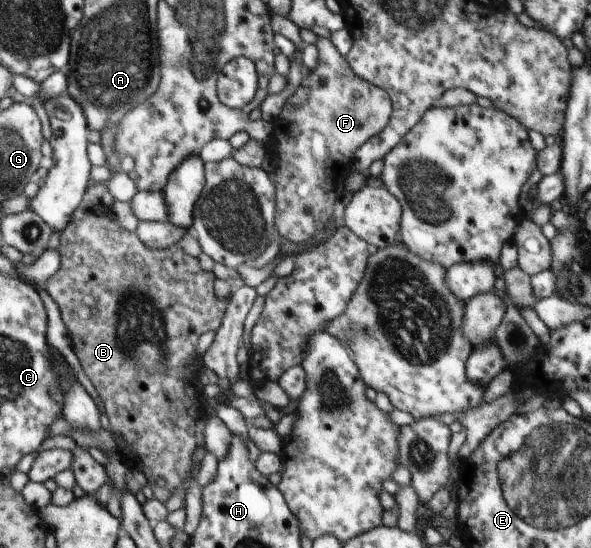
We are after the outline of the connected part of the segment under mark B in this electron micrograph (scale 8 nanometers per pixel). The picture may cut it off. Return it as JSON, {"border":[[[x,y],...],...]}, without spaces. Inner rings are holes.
{"border":[[[95,206],[92,208],[93,212],[90,212],[86,218],[76,219],[68,225],[68,228],[60,233],[60,245],[58,246],[58,254],[60,254],[60,268],[58,272],[48,280],[44,282],[44,290],[47,290],[48,294],[59,305],[61,318],[67,328],[68,335],[71,337],[71,348],[74,354],[80,361],[80,366],[83,366],[84,374],[88,376],[90,382],[96,388],[101,400],[105,404],[105,412],[109,418],[109,430],[114,434],[120,436],[130,448],[132,452],[132,458],[136,458],[135,461],[141,465],[142,472],[145,474],[149,481],[149,486],[152,489],[153,495],[160,502],[165,503],[172,492],[176,488],[180,488],[188,478],[192,475],[192,456],[194,456],[194,450],[196,450],[196,421],[202,417],[205,408],[201,408],[198,405],[197,399],[193,393],[193,389],[190,384],[196,380],[196,376],[200,375],[200,369],[202,368],[202,356],[196,352],[196,342],[200,340],[200,336],[208,331],[217,331],[222,324],[222,318],[226,314],[226,306],[230,304],[228,300],[230,298],[216,298],[214,294],[214,280],[215,275],[212,272],[204,272],[200,268],[200,262],[197,257],[185,254],[175,241],[168,247],[162,250],[152,250],[147,246],[144,246],[143,242],[140,242],[137,232],[128,232],[124,230],[120,223],[115,218],[115,214],[105,206]],[[78,292],[84,294],[84,302],[86,302],[86,296],[90,294],[90,310],[94,310],[94,314],[98,314],[98,320],[102,322],[90,322],[88,330],[86,332],[78,332],[78,314],[64,314],[64,302],[70,304],[68,300],[62,300],[64,296],[66,298],[74,298],[74,306],[78,302]],[[158,480],[164,480],[164,486],[158,484]]]}

